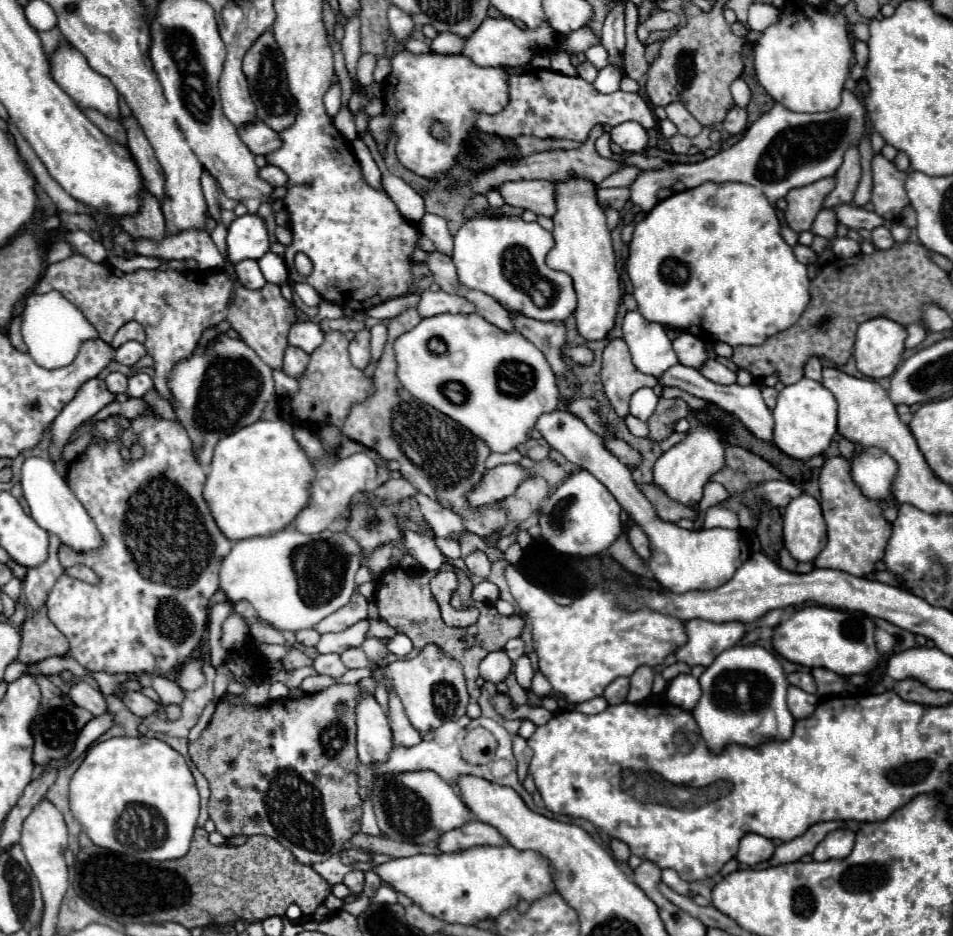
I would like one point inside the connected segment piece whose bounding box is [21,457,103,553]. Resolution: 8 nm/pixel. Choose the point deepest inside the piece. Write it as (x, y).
(53, 505)

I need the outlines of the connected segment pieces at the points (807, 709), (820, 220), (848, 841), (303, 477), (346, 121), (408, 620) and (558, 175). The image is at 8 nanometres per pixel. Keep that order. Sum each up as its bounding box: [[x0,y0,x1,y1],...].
[[787,687,819,719],[811,209,837,239],[813,829,855,861],[203,421,315,539],[333,107,357,141],[377,567,525,699],[473,125,665,195]]

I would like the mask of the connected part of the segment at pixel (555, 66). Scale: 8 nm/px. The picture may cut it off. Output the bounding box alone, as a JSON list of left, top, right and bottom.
[549,49,577,75]

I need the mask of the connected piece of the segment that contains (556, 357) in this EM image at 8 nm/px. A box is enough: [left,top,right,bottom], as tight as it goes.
[513,315,567,375]

